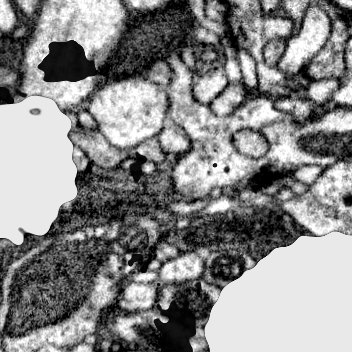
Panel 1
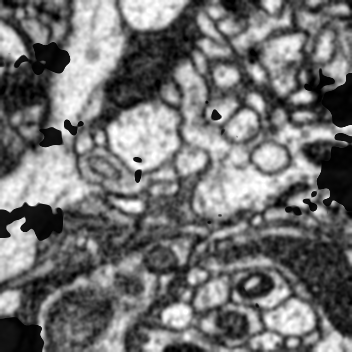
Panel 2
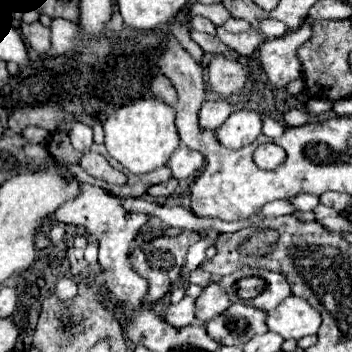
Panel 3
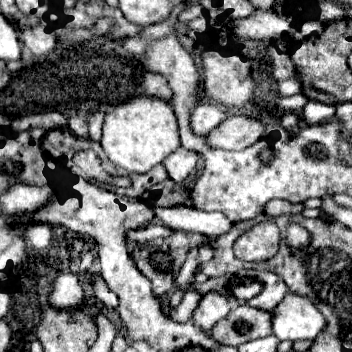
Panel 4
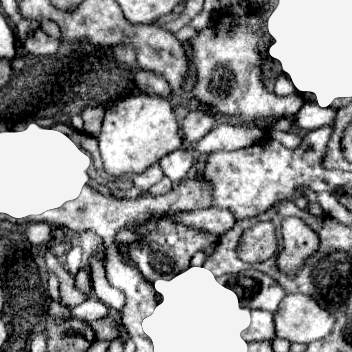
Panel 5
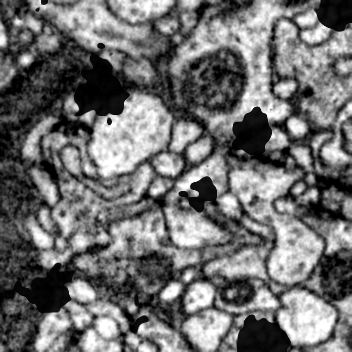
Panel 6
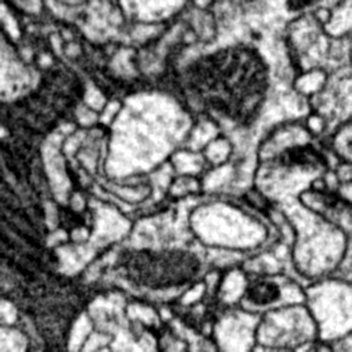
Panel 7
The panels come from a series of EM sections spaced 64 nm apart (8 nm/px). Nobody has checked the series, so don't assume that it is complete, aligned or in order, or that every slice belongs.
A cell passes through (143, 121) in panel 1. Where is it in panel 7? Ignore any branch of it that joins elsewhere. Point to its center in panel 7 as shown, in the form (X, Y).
(154, 125)

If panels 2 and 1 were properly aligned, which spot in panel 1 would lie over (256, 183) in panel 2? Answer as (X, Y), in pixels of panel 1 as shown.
(233, 166)

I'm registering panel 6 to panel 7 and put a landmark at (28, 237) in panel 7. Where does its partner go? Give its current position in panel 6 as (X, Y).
(2, 231)

